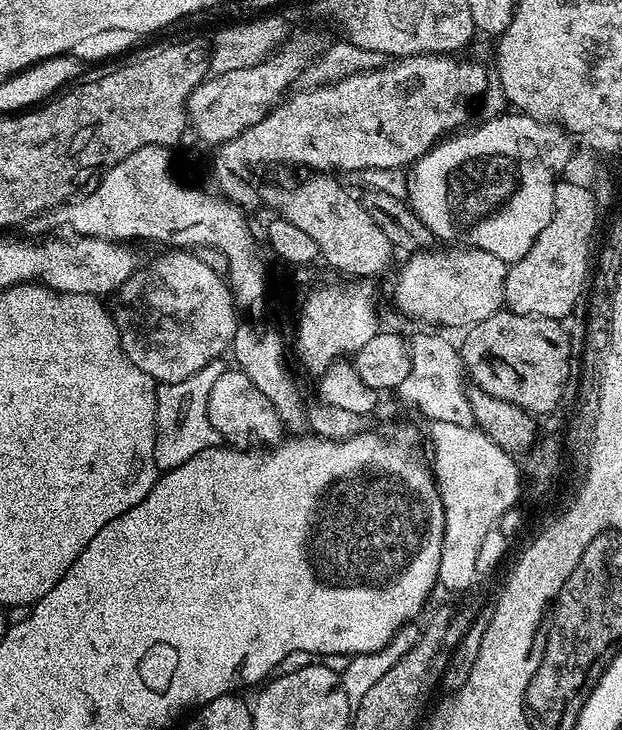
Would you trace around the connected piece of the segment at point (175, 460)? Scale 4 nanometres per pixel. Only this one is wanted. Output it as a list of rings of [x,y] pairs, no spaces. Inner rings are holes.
[[[223,359],[213,364],[202,366],[198,374],[186,378],[186,382],[165,384],[159,389],[156,406],[156,445],[154,458],[156,467],[160,470],[182,466],[194,454],[213,447],[217,443],[218,435],[214,426],[207,418],[207,399],[219,376],[225,372],[226,364]]]

